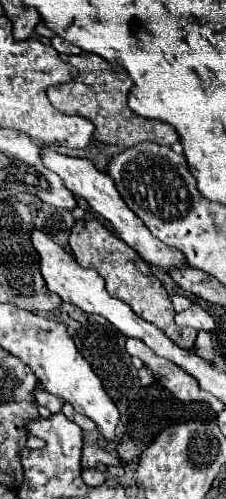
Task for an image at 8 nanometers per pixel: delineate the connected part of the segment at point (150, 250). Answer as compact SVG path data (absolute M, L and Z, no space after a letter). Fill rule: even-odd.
M42 147L40 149L40 159L42 163L54 171L56 175L60 175L60 179L64 181L64 185L68 185L68 189L76 195L88 201L88 205L100 213L104 219L108 219L114 225L114 231L118 233L118 237L128 243L146 263L150 265L158 265L158 267L168 267L168 265L186 265L186 259L180 255L180 251L176 251L174 247L168 247L166 243L162 243L160 239L156 239L152 235L152 231L148 231L148 227L140 221L138 215L134 215L132 209L126 207L124 199L120 197L120 193L116 191L116 185L112 181L112 177L108 173L102 173L94 167L94 163L90 159L80 159L80 157L68 157L68 155L60 155L50 147Z

